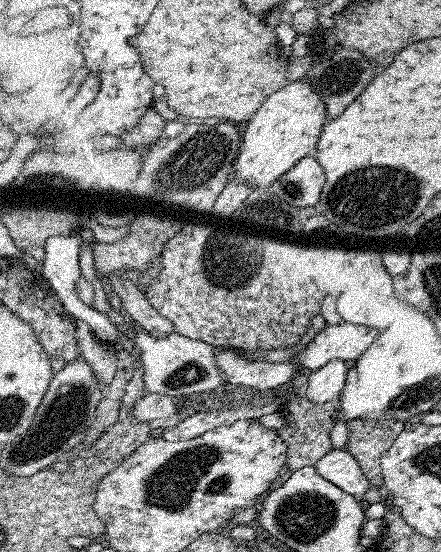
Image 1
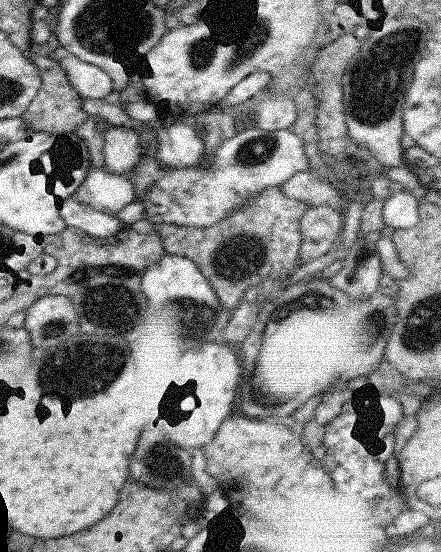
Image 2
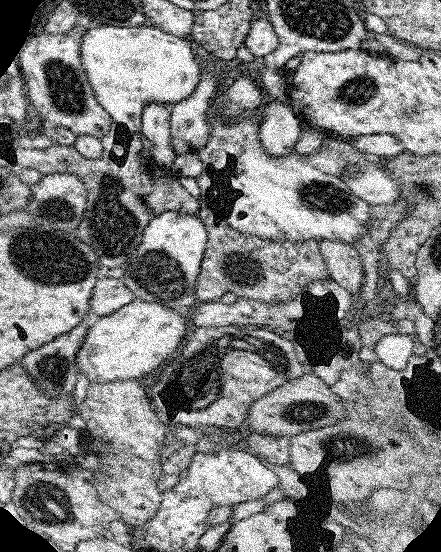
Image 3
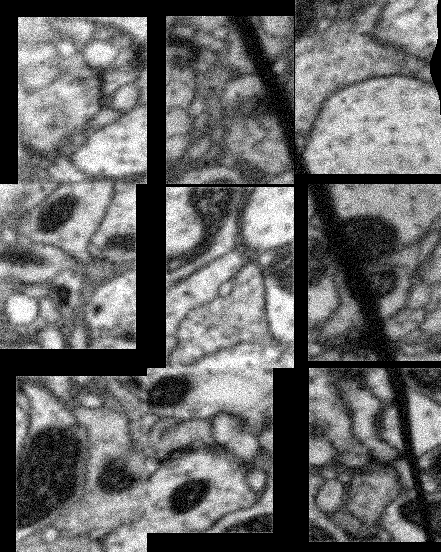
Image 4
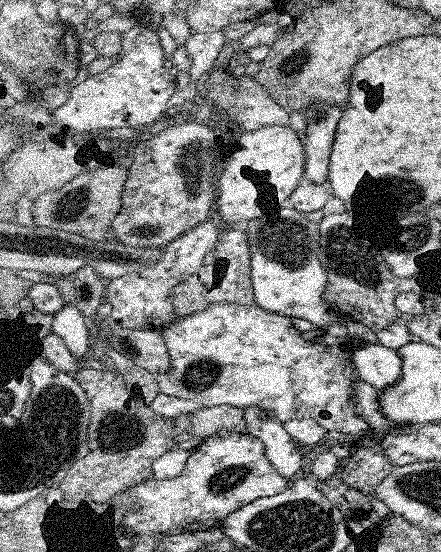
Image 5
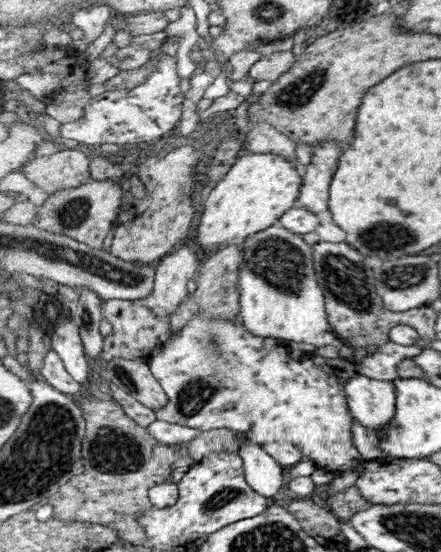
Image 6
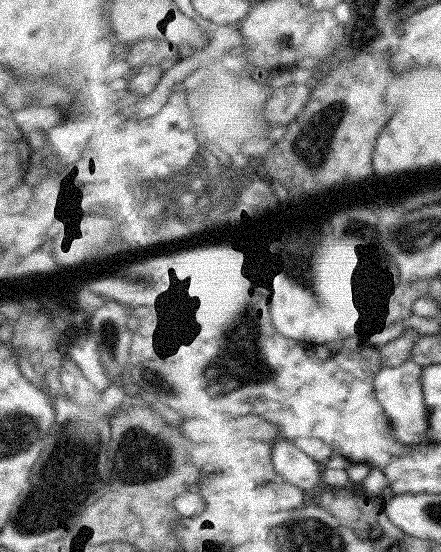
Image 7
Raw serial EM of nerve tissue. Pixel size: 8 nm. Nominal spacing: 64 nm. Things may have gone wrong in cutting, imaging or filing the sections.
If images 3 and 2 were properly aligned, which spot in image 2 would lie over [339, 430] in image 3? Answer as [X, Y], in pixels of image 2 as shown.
[408, 314]

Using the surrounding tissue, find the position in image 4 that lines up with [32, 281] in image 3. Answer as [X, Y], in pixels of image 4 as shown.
[356, 214]

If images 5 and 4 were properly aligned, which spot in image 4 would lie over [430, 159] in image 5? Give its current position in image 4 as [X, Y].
[403, 203]

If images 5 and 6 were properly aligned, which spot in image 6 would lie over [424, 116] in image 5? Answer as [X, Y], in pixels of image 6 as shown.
[431, 154]

